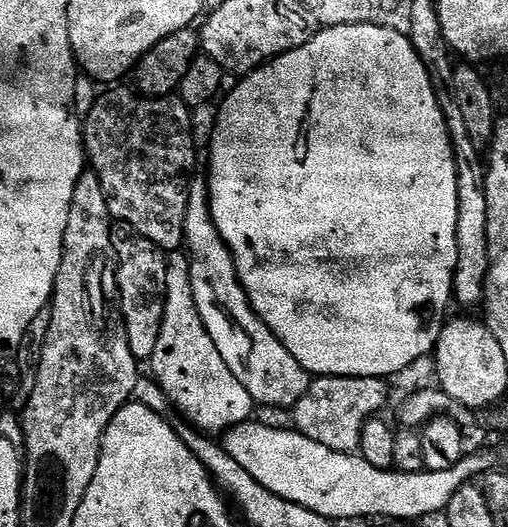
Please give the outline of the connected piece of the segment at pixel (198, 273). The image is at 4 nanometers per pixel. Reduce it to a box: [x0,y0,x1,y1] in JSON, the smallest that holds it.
[183,180,312,408]

